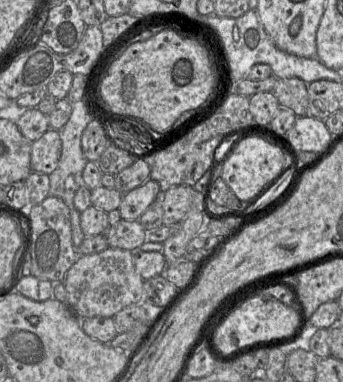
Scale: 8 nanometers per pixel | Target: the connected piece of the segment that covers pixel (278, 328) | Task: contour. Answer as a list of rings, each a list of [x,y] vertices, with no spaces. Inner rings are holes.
[[[256,296],[248,299],[231,313],[216,330],[214,341],[223,353],[233,353],[262,341],[292,337],[301,327],[303,315],[276,296]]]

